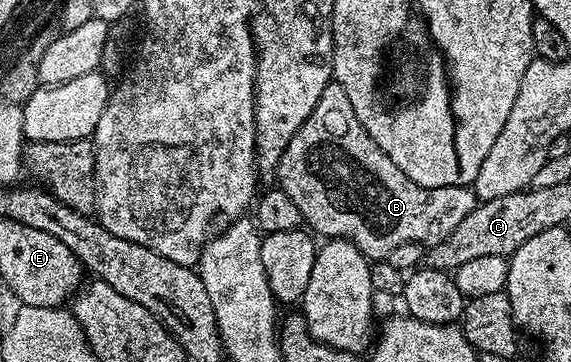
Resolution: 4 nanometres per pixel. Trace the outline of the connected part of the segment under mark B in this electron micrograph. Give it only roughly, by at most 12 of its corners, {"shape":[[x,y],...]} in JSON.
{"shape":[[335,82],[275,179],[373,261],[442,242],[471,187],[406,178]]}

